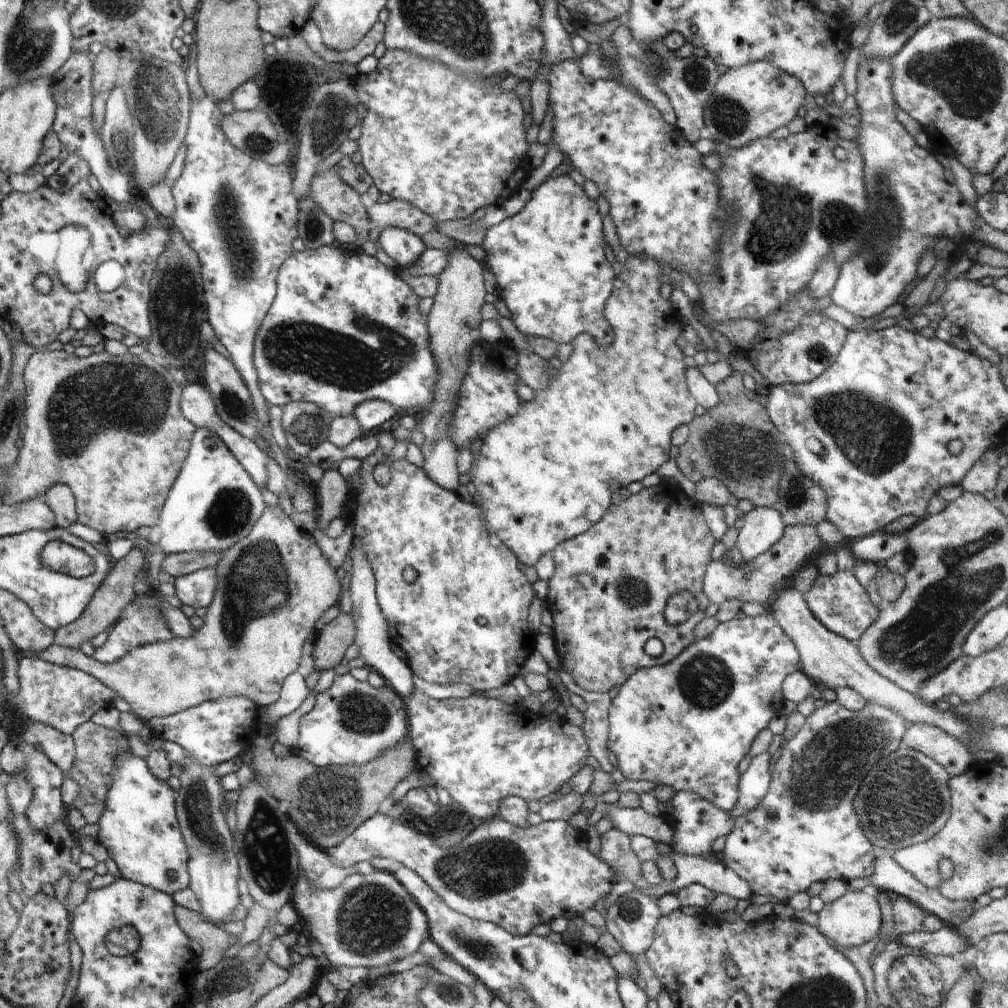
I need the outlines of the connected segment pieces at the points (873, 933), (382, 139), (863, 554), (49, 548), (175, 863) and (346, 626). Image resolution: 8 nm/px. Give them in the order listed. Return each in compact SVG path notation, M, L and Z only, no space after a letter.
M861 890L846 891L843 896L826 903L818 913L818 927L823 935L835 940L840 946L854 947L877 938L881 926L880 905L876 897Z
M387 50L384 56L378 59L378 64L374 71L367 74L358 72L353 83L359 96L358 103L363 104L367 108L365 118L360 120L362 134L357 140L360 156L362 156L362 164L372 177L373 185L381 193L388 194L392 199L409 202L439 222L454 219L468 220L478 208L486 208L491 204L502 205L522 188L523 181L531 170L527 157L529 149L526 141L527 132L524 130L524 117L526 114L522 111L521 100L514 90L507 93L502 93L499 90L499 80L469 78L461 72L453 71L449 66L441 62L423 59L406 51Z
M878 531L860 537L860 540L853 544L850 550L857 562L874 563L881 567L892 555L907 553L906 532L892 534Z
M50 541L45 546L42 560L52 571L76 577L87 577L95 568L92 558L83 550L60 541Z
M125 753L117 759L113 771L113 783L105 796L104 808L99 821L99 835L97 839L105 846L109 857L114 860L124 879L142 883L144 886L163 890L166 894L174 894L178 890L189 888L189 851L179 825L175 798L176 792L172 790L167 781L156 778L149 769L145 759Z
M340 613L317 634L313 660L317 670L334 668L345 656L346 649L355 642L355 616Z

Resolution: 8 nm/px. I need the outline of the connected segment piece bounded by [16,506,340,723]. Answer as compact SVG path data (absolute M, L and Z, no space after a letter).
M267 506L248 536L224 552L215 566L216 596L203 618L204 624L192 635L137 646L110 664L98 662L80 649L58 646L56 642L42 653L26 654L16 650L18 658L34 656L58 666L87 672L111 688L118 697L124 698L130 704L130 711L144 723L154 717L167 717L205 702L237 696L249 698L258 708L276 704L284 682L300 664L302 646L310 630L314 630L320 614L338 602L340 582L334 568L316 546L313 535L296 527L280 508Z

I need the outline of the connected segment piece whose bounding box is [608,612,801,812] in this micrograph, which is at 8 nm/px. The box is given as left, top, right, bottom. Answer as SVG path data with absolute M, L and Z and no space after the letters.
M768 612L766 615L757 617L734 618L719 623L716 630L709 637L694 640L674 660L665 665L656 665L638 669L618 690L616 698L611 700L608 713L609 737L608 748L614 756L616 768L620 769L624 778L630 780L646 780L657 785L666 785L674 788L675 791L690 791L698 793L702 798L709 800L718 808L730 812L737 801L737 784L739 781L738 763L749 752L750 745L756 735L764 728L767 728L770 720L783 712L785 699L783 698L782 685L785 678L800 670L801 660L798 649L793 640L783 632L778 621Z

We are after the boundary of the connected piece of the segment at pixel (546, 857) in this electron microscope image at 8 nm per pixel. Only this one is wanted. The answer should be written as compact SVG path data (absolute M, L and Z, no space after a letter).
M376 813L366 819L353 833L350 833L340 845L328 852L344 866L372 858L387 857L397 860L407 869L413 870L442 900L456 912L473 919L488 921L501 926L513 935L528 935L538 925L548 925L559 916L572 918L582 915L584 910L596 906L598 900L604 902L615 880L614 871L592 855L588 849L587 831L570 826L567 821L544 821L530 827L519 827L502 818L490 819L466 838L451 848L434 844L434 839L406 824L399 818Z

